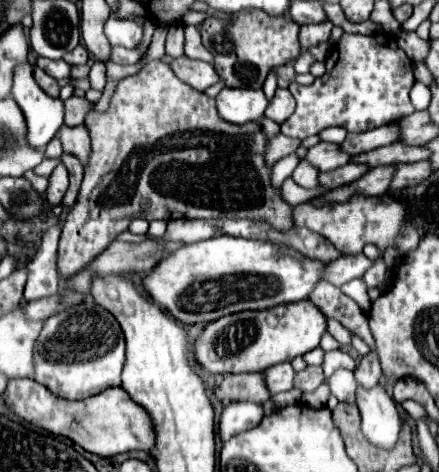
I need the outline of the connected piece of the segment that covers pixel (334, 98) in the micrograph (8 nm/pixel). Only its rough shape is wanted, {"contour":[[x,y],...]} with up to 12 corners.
{"contour":[[344,34],[324,76],[290,84],[280,132],[366,132],[414,112],[392,34]]}

